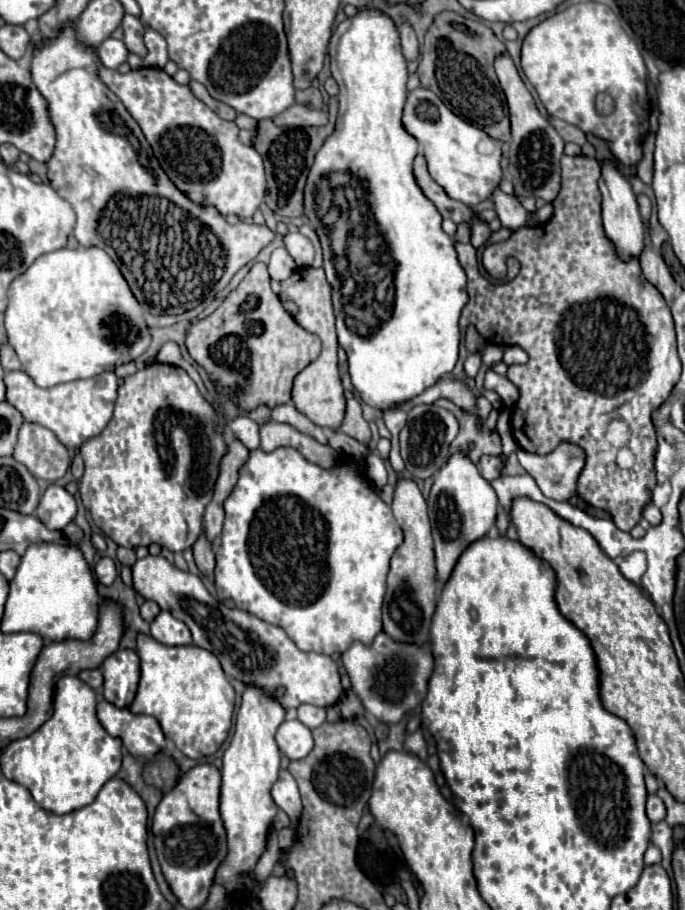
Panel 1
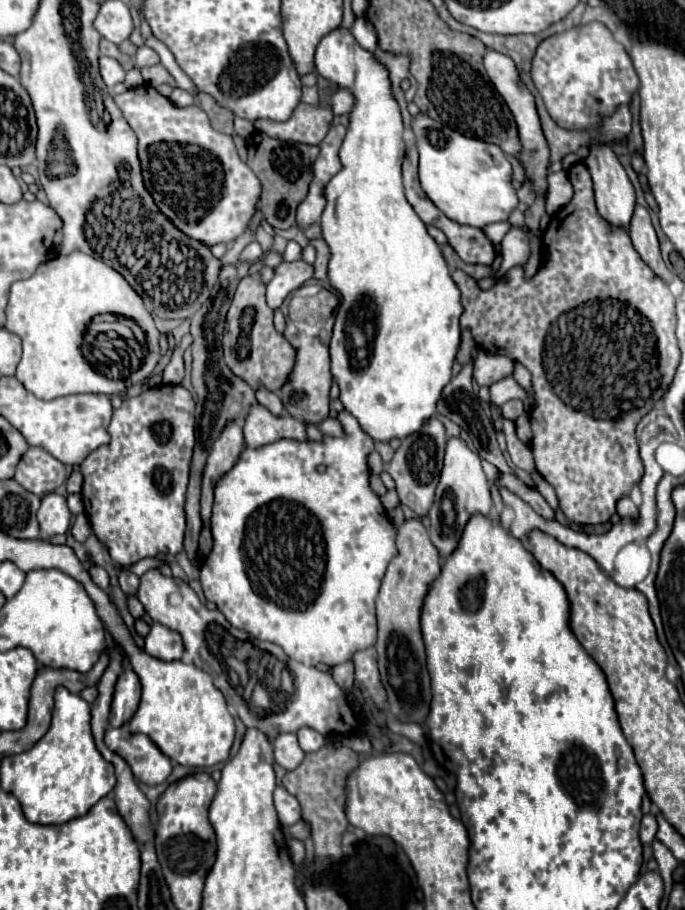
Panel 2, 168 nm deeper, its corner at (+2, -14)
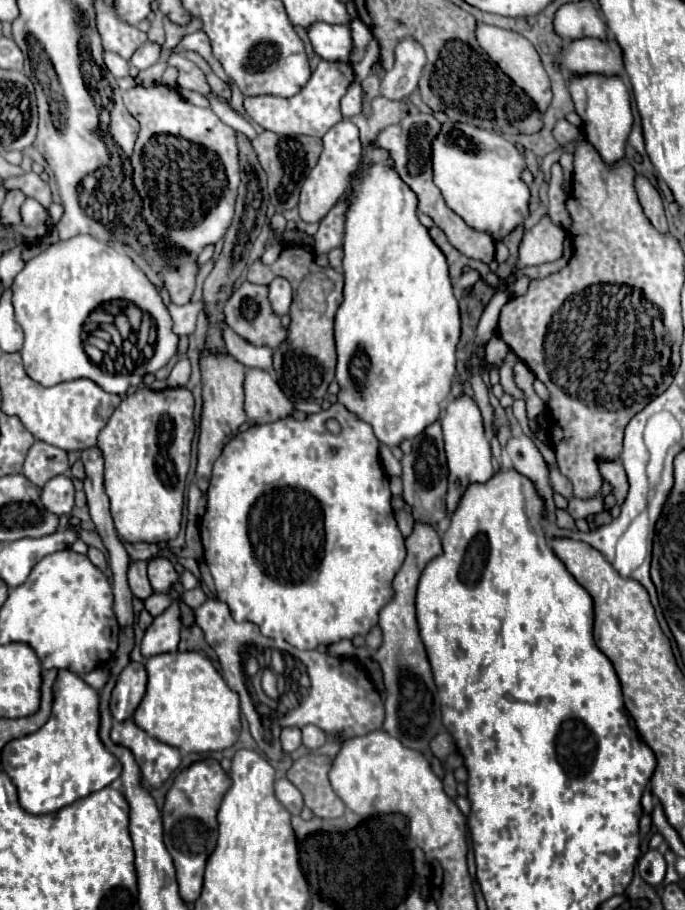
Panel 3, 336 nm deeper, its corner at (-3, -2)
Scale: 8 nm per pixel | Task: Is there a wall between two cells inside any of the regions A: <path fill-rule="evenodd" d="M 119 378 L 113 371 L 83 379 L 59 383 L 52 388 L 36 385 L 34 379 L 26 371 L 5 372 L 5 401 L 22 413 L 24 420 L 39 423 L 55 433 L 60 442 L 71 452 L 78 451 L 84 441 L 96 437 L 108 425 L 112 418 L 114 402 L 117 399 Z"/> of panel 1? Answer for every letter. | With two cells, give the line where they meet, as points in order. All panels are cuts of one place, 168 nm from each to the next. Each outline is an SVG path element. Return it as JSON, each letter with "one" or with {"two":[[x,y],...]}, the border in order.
{"A":"one"}

